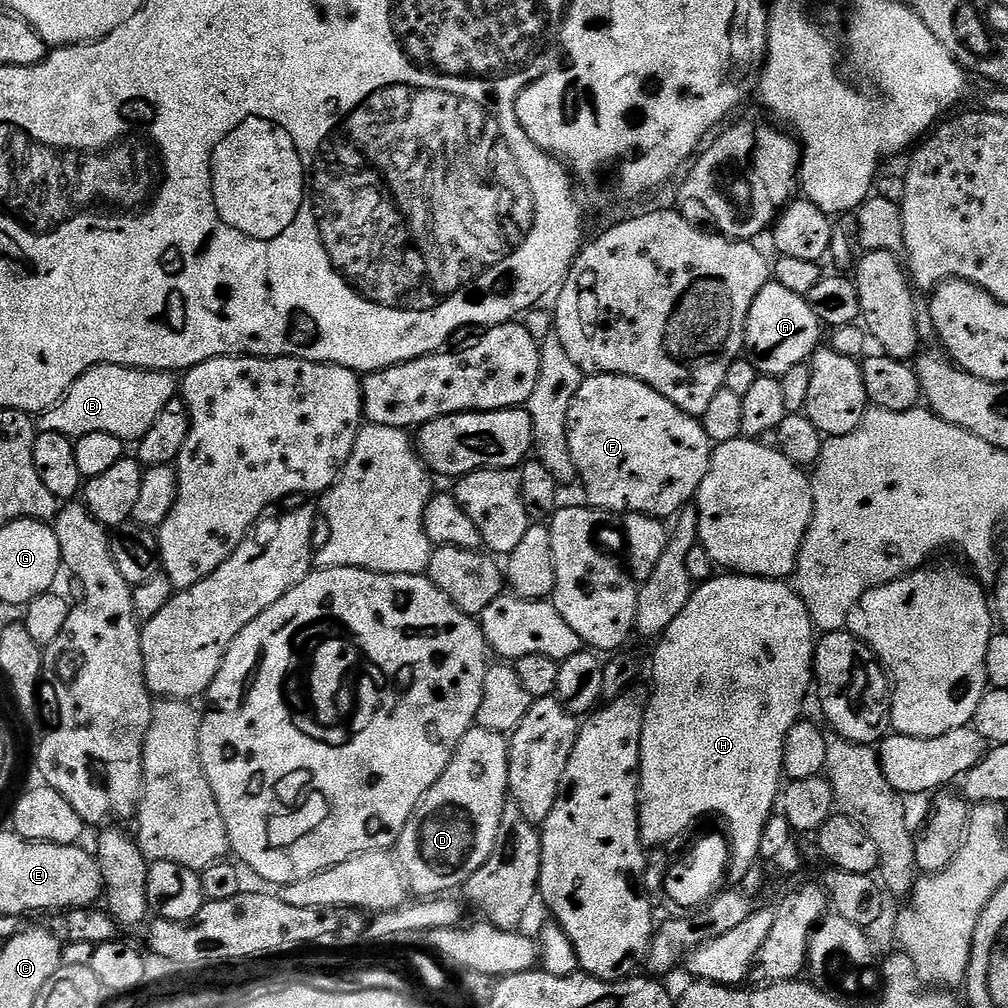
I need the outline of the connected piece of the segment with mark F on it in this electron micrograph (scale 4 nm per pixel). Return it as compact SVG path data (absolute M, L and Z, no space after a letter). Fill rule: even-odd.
M611 374L583 377L581 388L570 406L568 434L576 475L584 487L587 503L601 513L641 512L647 516L675 517L695 501L702 478L708 473L714 447L697 417L674 406L670 398L662 398L662 394L646 386L646 382Z

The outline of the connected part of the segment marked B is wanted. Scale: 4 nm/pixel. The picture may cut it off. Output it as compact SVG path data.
M100 364L82 373L54 407L35 417L36 430L69 438L101 432L114 434L114 438L125 442L139 442L146 430L154 426L154 418L158 418L166 402L177 399L176 380L177 377L171 372Z

